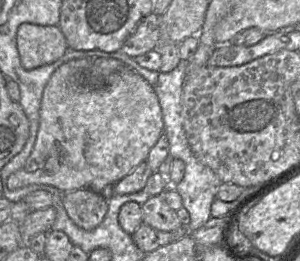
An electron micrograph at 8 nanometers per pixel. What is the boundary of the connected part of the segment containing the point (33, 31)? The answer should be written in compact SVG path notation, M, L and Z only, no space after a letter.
M23 23L18 27L16 46L21 65L26 70L54 63L66 52L68 45L58 27Z

